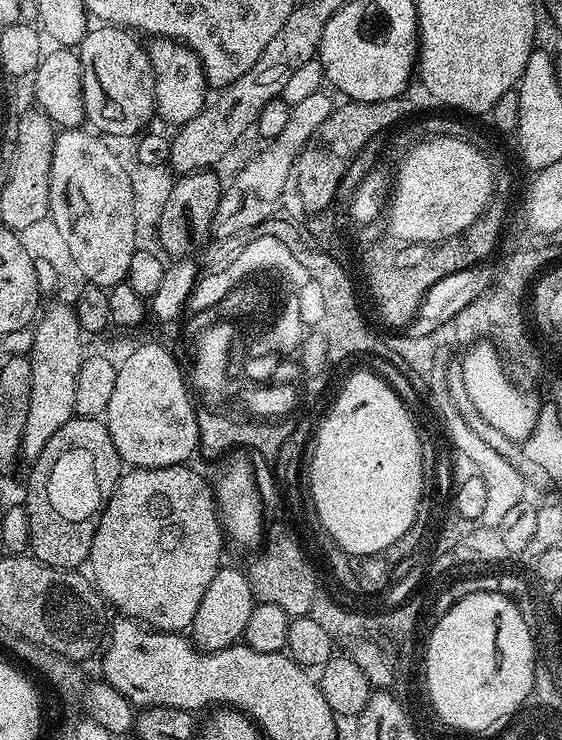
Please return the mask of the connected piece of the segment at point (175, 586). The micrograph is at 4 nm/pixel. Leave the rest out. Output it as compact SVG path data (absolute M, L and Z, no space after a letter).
M187 463L166 466L165 468L132 468L121 475L119 482L116 483L116 489L112 491L112 496L108 499L108 504L100 513L96 520L96 533L94 542L90 546L90 554L86 561L87 567L92 567L90 579L97 592L105 601L108 600L117 608L121 617L129 620L139 620L141 624L155 628L162 632L180 632L192 627L192 619L198 614L198 606L202 602L202 594L206 594L206 586L214 582L214 574L222 566L220 555L224 552L226 537L217 512L216 497L211 483L208 484L195 472L188 468Z

